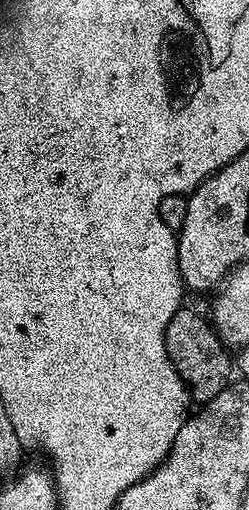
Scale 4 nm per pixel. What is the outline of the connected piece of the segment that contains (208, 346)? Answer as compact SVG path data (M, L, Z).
M188 308L174 311L171 322L165 329L165 343L168 356L189 387L190 397L194 403L205 405L230 383L229 374L233 372L233 362L227 354L228 349L217 337L212 325L195 311Z

